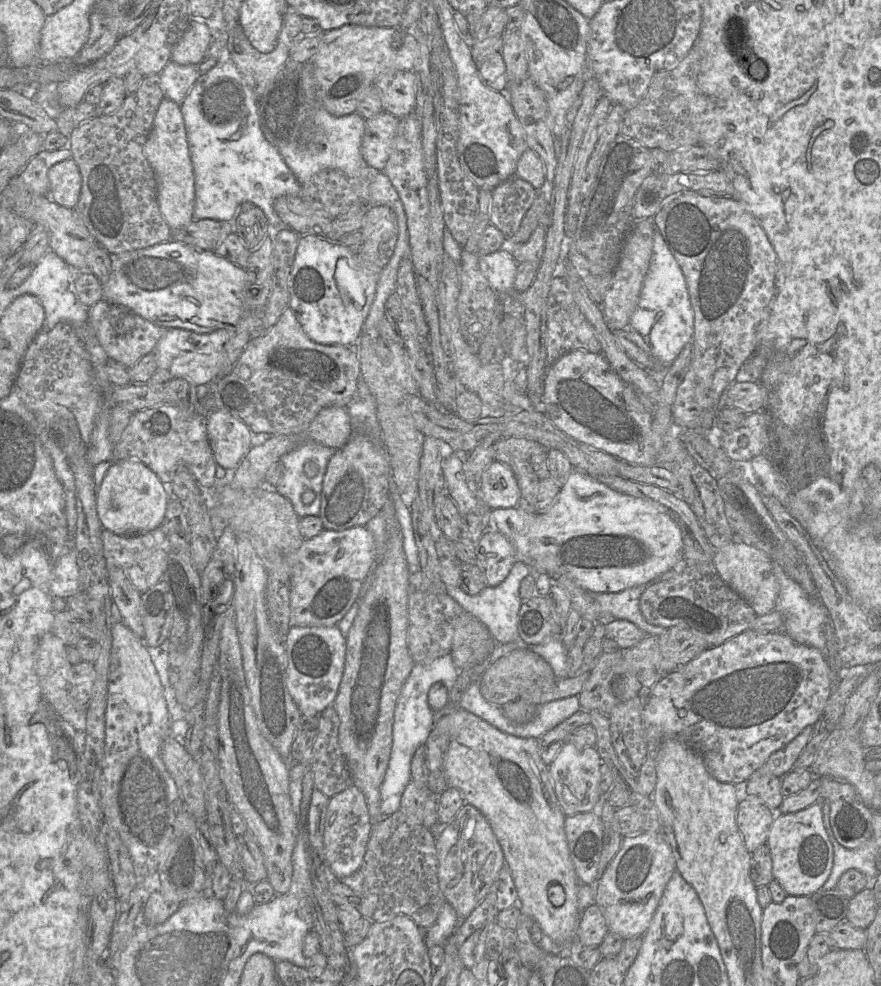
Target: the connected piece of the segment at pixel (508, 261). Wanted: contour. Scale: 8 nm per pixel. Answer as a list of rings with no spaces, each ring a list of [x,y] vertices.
[[[498,250],[481,256],[479,265],[491,288],[499,295],[515,293],[514,281],[518,263],[509,251]]]

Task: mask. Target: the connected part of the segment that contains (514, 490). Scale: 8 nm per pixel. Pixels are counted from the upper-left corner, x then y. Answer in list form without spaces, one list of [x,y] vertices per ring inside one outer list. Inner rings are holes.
[[[493,461],[483,472],[478,497],[491,509],[513,508],[519,501],[520,490],[511,468]]]

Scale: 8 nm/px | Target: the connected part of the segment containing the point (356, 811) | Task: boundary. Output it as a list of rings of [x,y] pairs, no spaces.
[[[350,785],[329,799],[323,833],[322,860],[337,879],[343,880],[359,871],[372,826],[365,797],[356,786]]]

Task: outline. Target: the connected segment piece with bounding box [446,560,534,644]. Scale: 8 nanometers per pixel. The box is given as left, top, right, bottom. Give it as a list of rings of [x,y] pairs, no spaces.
[[[517,560],[508,576],[497,586],[487,586],[475,595],[469,595],[459,587],[446,587],[446,593],[468,613],[480,620],[488,628],[496,643],[504,644],[512,642],[519,637],[517,619],[522,600],[519,595],[519,587],[521,581],[532,573],[534,573],[534,570],[531,566],[521,560]]]

